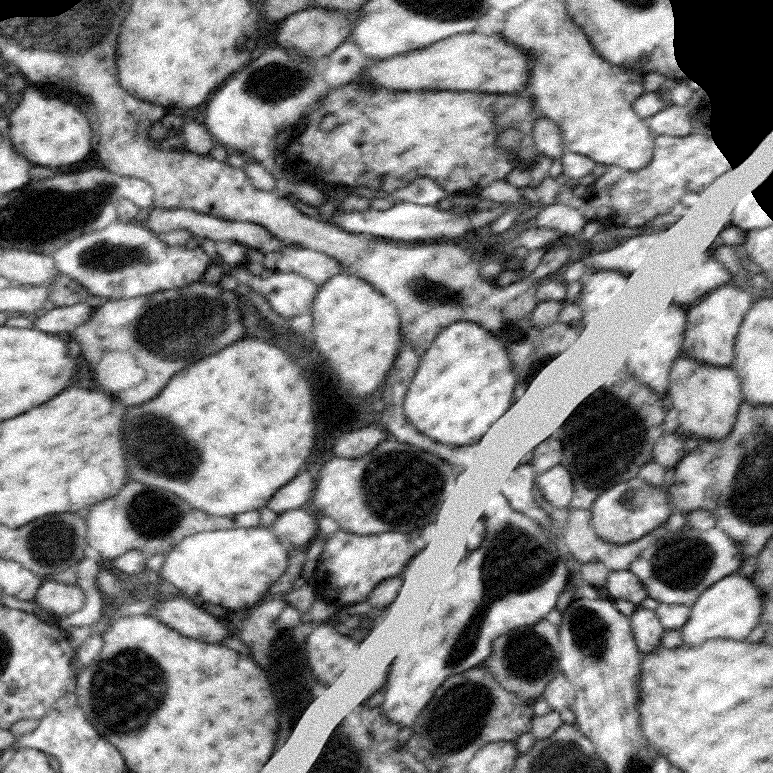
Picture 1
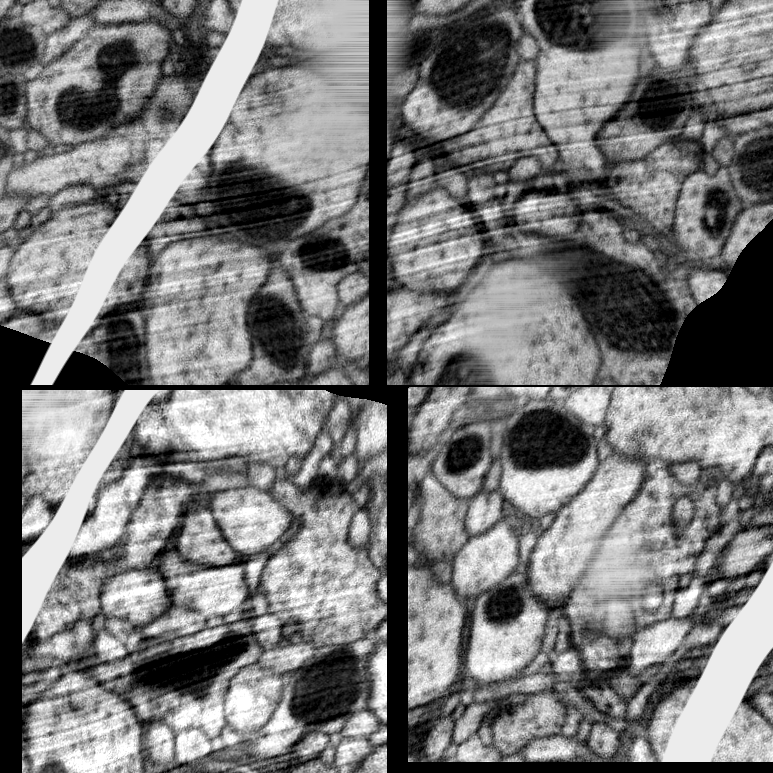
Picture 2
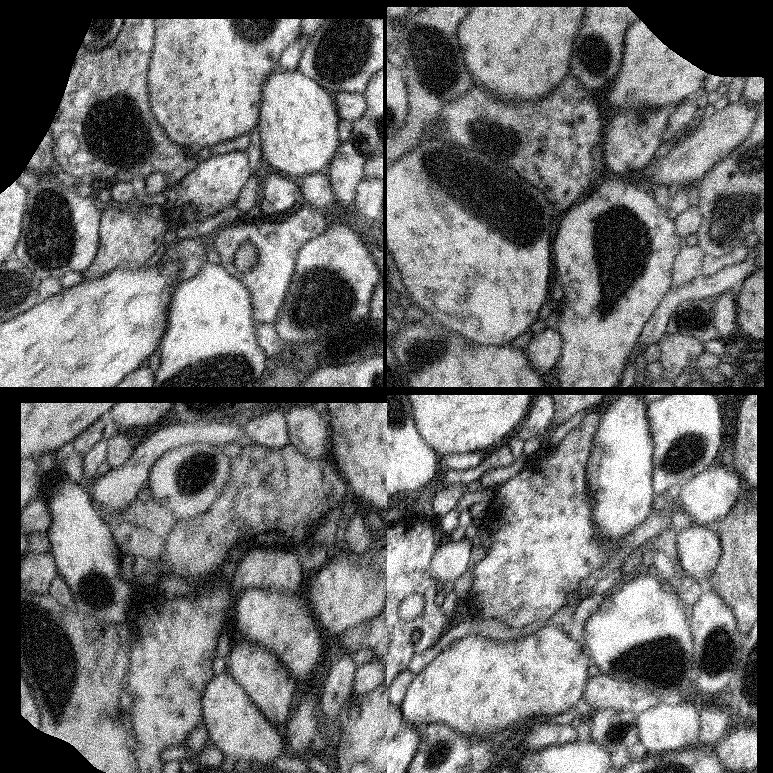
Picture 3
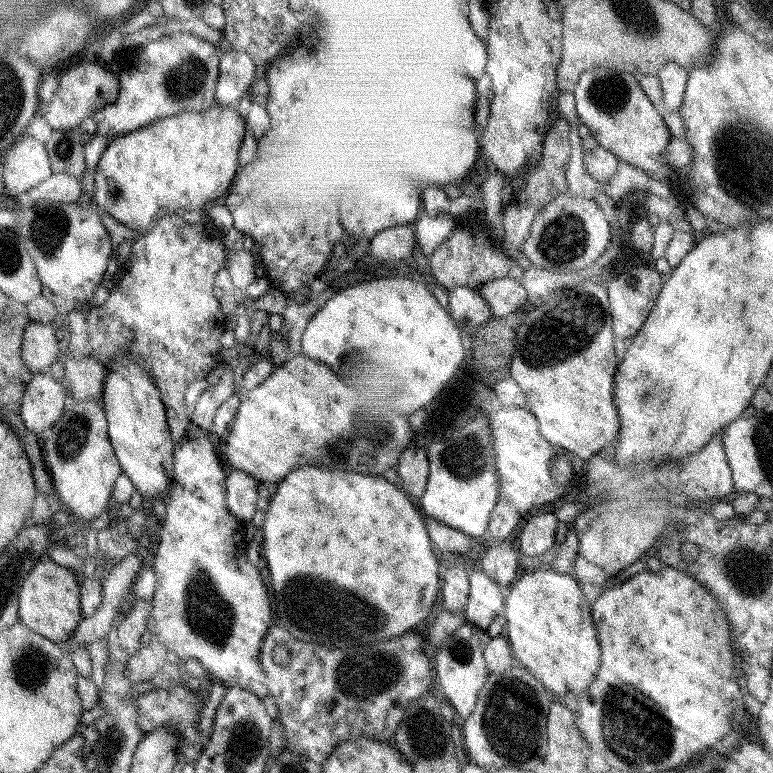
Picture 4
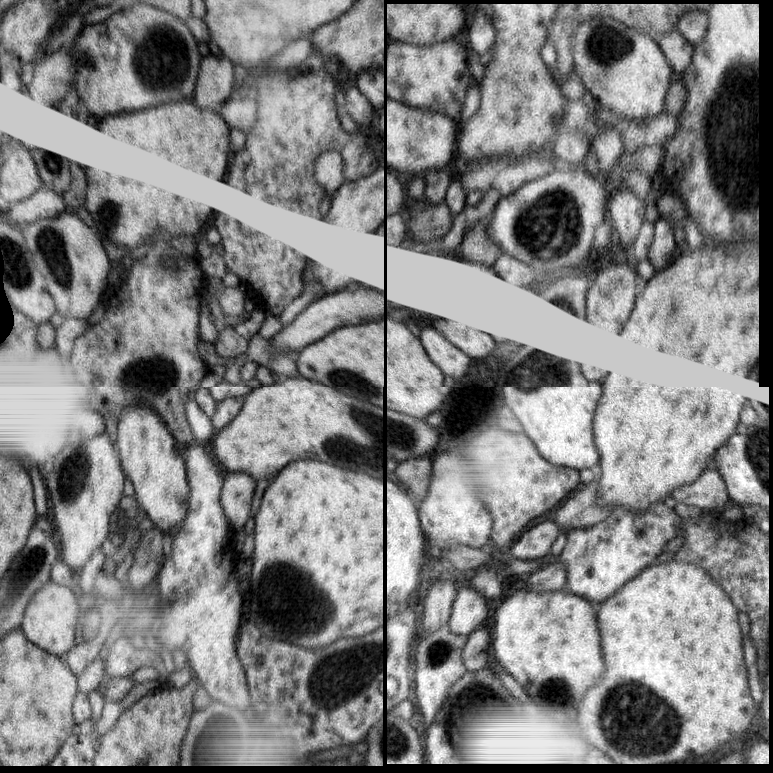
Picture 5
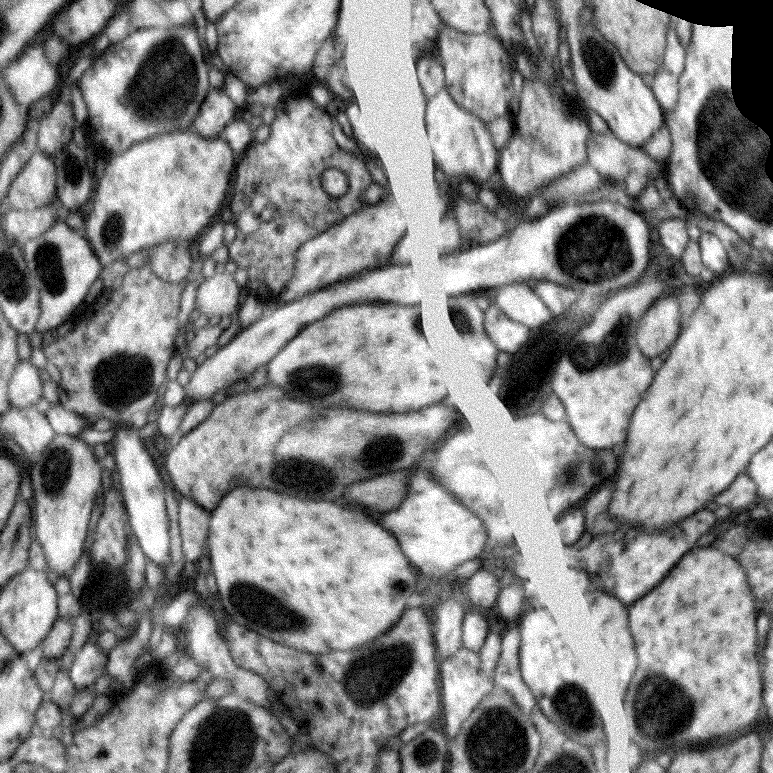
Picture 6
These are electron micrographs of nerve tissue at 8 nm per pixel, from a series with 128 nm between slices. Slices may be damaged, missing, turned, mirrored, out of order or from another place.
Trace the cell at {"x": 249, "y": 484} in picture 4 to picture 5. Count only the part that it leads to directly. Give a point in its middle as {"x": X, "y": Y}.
{"x": 237, "y": 494}

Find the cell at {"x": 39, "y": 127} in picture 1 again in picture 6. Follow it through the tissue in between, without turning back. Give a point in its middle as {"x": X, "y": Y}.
{"x": 29, "y": 613}

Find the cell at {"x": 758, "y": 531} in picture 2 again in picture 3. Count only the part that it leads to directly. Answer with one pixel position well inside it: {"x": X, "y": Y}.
{"x": 450, "y": 560}

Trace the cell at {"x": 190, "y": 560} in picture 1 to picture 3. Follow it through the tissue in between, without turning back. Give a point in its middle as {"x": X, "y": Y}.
{"x": 296, "y": 121}

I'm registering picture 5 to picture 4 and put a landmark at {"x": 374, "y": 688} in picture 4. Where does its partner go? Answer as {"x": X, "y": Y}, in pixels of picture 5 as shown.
{"x": 336, "y": 690}

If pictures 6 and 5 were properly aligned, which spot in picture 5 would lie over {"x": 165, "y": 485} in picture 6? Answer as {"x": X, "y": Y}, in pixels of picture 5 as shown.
{"x": 205, "y": 479}

